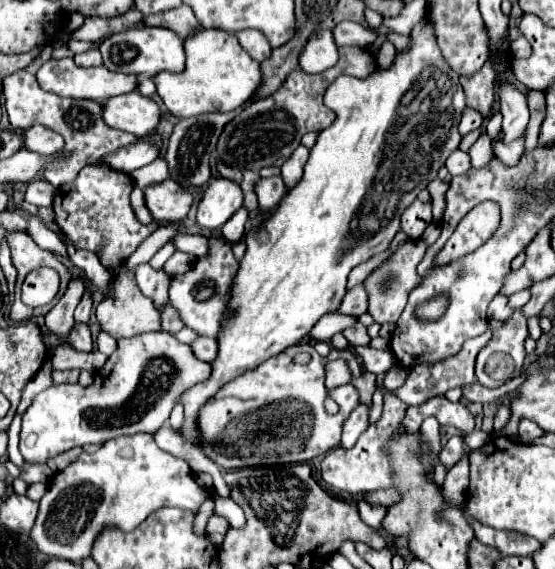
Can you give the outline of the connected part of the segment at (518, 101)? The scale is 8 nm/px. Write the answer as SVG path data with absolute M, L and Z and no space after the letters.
M507 80L499 88L499 104L503 114L503 144L519 140L529 122L527 98Z

